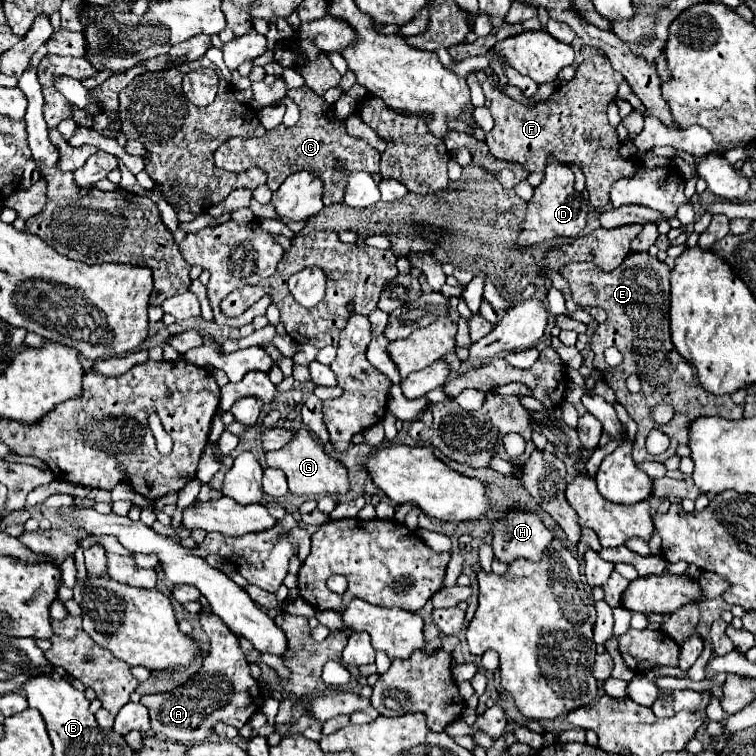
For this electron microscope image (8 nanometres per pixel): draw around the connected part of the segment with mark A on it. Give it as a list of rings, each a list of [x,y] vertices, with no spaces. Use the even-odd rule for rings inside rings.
[[[199,613],[203,631],[209,637],[209,649],[201,669],[185,685],[159,695],[143,695],[141,703],[149,709],[151,729],[175,743],[199,743],[205,741],[217,723],[227,723],[241,729],[263,705],[265,695],[259,683],[253,679],[249,663],[243,657],[239,639],[217,615]]]

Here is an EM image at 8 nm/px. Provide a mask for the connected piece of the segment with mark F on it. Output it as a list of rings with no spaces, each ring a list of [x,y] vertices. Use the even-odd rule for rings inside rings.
[[[593,55],[577,67],[575,77],[569,83],[557,87],[547,101],[527,107],[497,91],[493,79],[489,77],[483,83],[483,91],[485,99],[491,101],[489,109],[495,119],[493,131],[487,133],[487,147],[491,155],[503,161],[521,163],[529,171],[543,171],[549,157],[559,163],[575,163],[585,175],[589,203],[595,209],[605,207],[609,203],[609,187],[621,177],[635,175],[641,167],[635,157],[623,159],[619,155],[621,141],[607,121],[607,107],[615,99],[621,81],[623,75],[613,71],[605,55]]]

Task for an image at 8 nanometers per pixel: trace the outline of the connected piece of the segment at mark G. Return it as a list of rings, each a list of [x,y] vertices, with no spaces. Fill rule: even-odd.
[[[297,429],[293,439],[285,447],[277,451],[267,451],[265,463],[269,467],[281,469],[287,475],[289,491],[295,495],[341,495],[349,491],[347,469],[331,459],[307,429]]]

